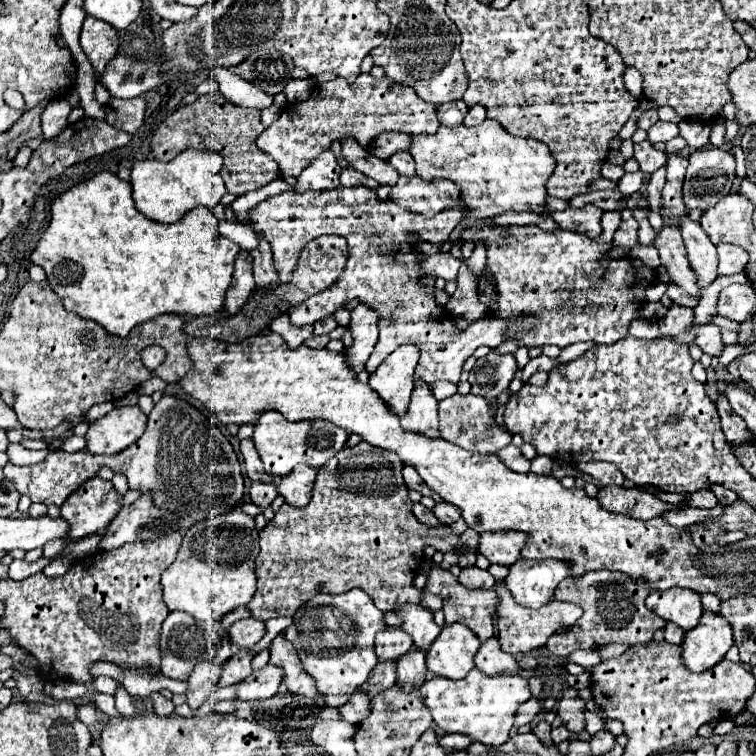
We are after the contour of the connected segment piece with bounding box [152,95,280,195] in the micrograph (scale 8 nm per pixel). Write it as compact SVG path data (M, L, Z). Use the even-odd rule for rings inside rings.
M200 95L194 103L182 105L156 129L152 137L152 151L158 161L170 161L186 149L216 151L224 157L222 179L228 193L244 195L272 183L280 177L276 161L270 161L266 153L256 147L256 137L264 131L260 123L260 111L252 107L240 107L230 103L224 95Z

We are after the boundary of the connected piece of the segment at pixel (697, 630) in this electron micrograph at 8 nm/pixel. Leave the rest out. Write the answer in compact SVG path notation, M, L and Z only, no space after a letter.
M704 611L700 623L682 641L682 659L690 671L704 671L724 659L734 645L732 627L720 613Z

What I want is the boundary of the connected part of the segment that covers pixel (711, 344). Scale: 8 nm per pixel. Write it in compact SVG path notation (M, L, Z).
M698 325L698 327L688 327L688 331L696 331L694 343L700 345L700 349L708 355L720 355L722 353L722 339L720 339L720 327L716 325Z

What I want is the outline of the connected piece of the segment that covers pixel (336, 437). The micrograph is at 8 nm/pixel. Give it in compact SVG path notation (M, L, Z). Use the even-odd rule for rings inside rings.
M266 411L254 425L252 441L260 453L264 469L272 477L288 475L298 463L306 463L312 467L322 467L328 463L346 443L348 433L336 425L328 425L326 421L316 421L316 425L308 425L308 421L290 423L276 411Z

